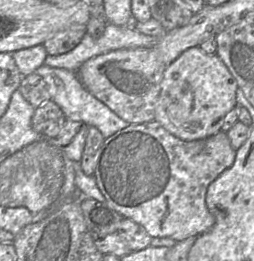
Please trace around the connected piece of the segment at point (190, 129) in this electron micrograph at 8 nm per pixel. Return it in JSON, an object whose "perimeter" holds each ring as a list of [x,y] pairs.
{"perimeter":[[[199,46],[188,48],[164,71],[161,90],[156,103],[155,121],[182,140],[198,140],[215,135],[221,131],[225,115],[237,106],[237,88],[238,84],[235,77],[216,53],[207,54]]]}

